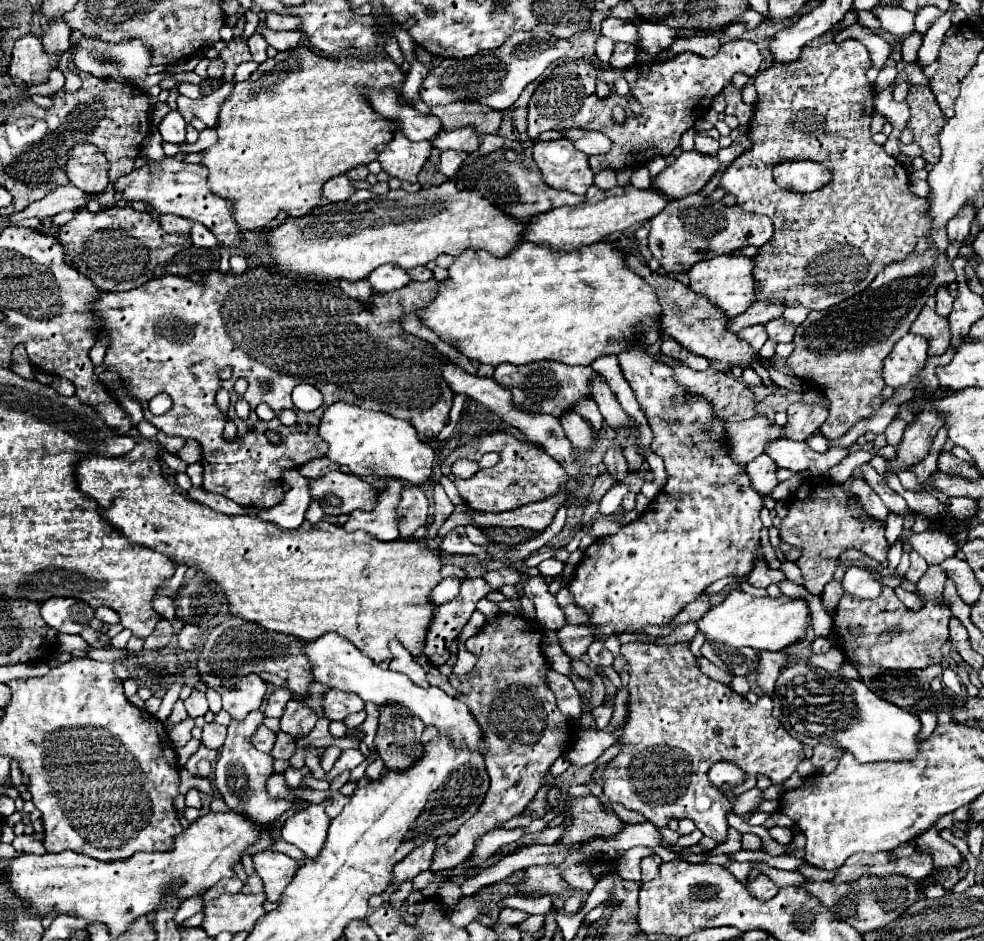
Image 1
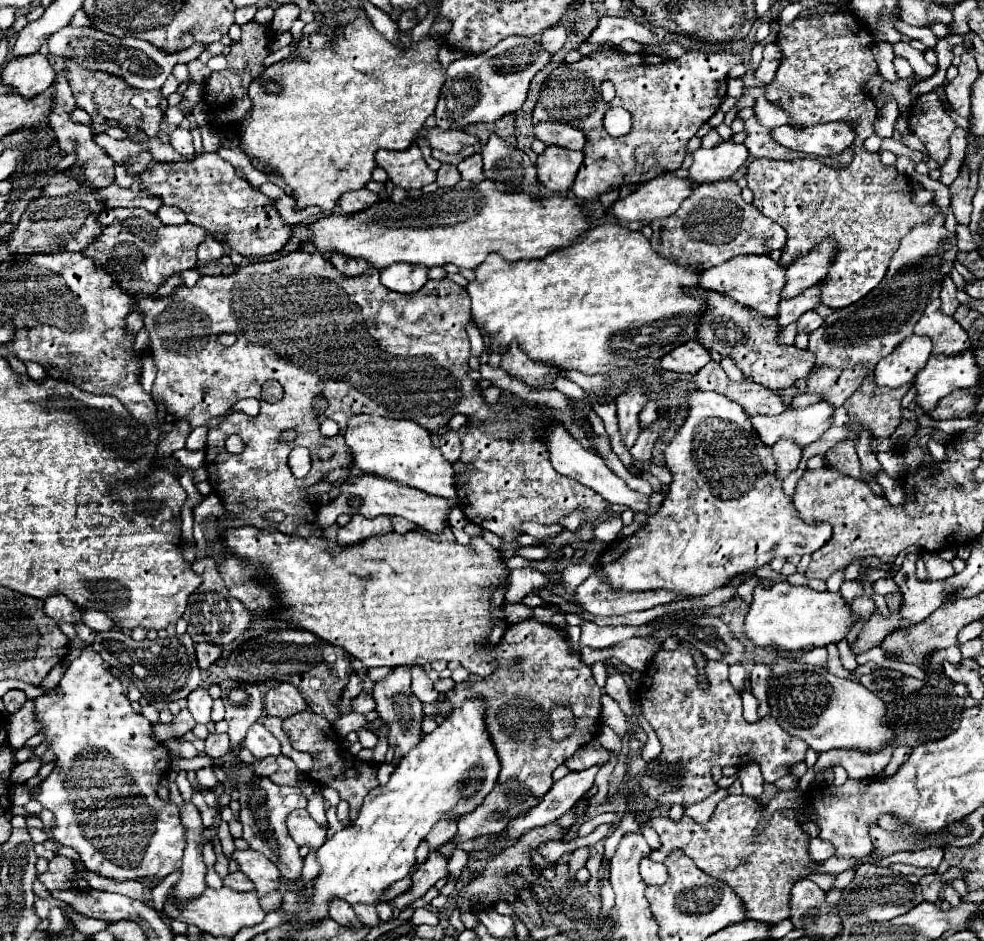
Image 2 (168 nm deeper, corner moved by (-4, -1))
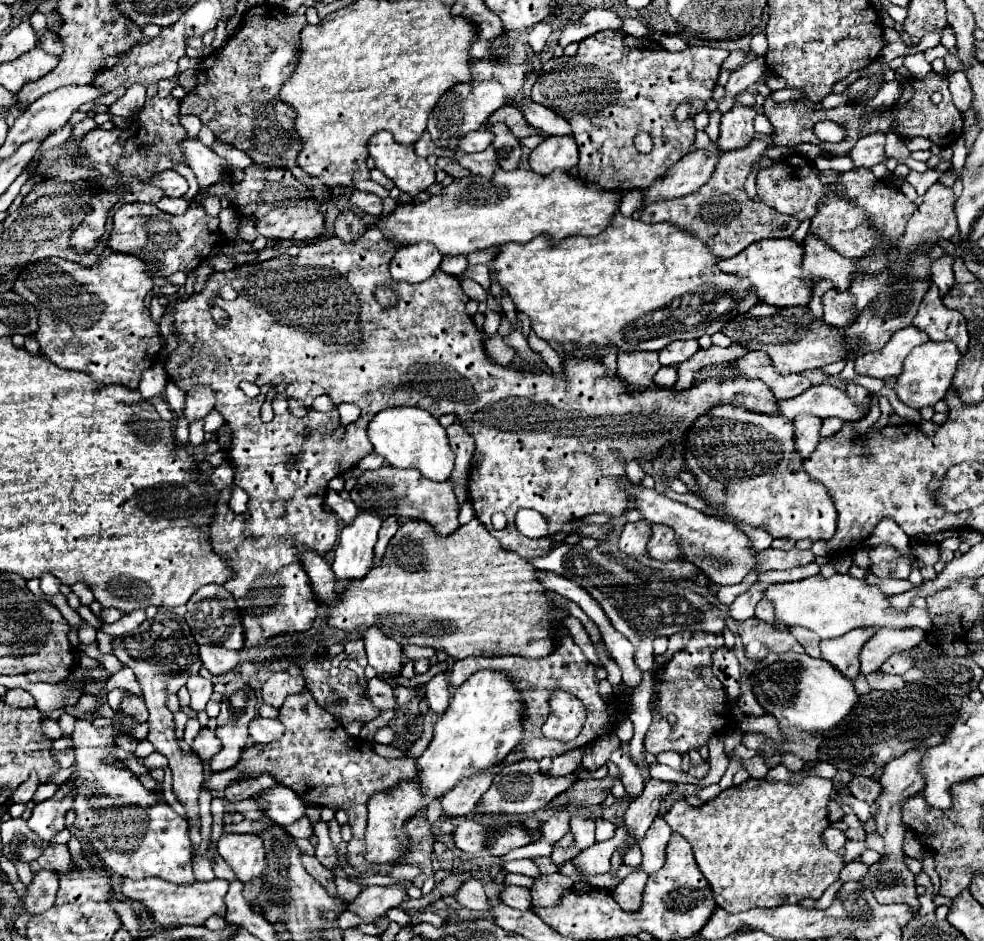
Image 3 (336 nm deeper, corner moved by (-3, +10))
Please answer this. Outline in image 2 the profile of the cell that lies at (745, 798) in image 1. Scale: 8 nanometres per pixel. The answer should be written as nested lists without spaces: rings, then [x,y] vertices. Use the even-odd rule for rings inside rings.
[[[727,795],[719,801],[707,825],[697,825],[687,815],[679,823],[673,823],[669,817],[649,817],[645,825],[659,833],[661,847],[645,857],[663,863],[673,851],[683,851],[701,871],[725,881],[741,897],[749,919],[761,923],[783,921],[789,917],[789,893],[793,883],[809,875],[809,869],[805,869],[805,865],[811,863],[807,855],[809,837],[801,831],[797,819],[784,817],[780,810],[773,814],[773,821],[769,821],[761,833],[755,833],[761,813],[763,807],[757,799]]]

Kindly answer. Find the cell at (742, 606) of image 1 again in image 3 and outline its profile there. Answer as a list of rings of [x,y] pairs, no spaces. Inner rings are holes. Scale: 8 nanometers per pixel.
[[[816,574],[798,582],[772,584],[764,596],[774,602],[778,620],[788,626],[814,630],[820,638],[836,638],[852,628],[922,628],[924,632],[930,632],[930,616],[926,610],[910,608],[908,612],[900,612],[888,604],[888,596],[878,586],[850,574],[834,574],[832,578]]]

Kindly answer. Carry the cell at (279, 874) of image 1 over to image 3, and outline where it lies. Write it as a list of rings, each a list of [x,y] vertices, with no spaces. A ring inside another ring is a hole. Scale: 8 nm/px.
[[[222,834],[218,838],[218,854],[236,872],[238,880],[248,882],[264,874],[266,856],[262,840],[256,834]]]

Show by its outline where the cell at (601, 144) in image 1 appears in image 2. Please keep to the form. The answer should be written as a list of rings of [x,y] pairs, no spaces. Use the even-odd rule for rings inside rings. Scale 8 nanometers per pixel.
[[[545,121],[535,125],[535,137],[541,139],[545,145],[559,145],[567,149],[585,149],[585,135],[583,131],[577,131],[575,127]]]

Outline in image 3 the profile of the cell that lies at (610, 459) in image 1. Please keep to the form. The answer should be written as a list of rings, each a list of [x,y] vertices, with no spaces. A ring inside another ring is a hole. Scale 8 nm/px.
[[[618,352],[618,374],[630,388],[646,388],[652,384],[660,362],[656,352]]]

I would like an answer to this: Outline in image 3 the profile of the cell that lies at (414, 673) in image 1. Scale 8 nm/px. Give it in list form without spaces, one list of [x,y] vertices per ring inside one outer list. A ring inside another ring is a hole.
[[[440,672],[426,684],[426,698],[428,698],[432,712],[436,712],[438,718],[444,716],[450,704],[450,684],[448,684],[446,674]]]

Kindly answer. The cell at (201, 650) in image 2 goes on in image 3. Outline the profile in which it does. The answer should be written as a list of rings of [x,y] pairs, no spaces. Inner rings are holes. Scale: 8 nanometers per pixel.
[[[200,646],[200,660],[214,676],[226,674],[240,664],[238,652],[232,652],[226,648],[216,648],[216,646]]]

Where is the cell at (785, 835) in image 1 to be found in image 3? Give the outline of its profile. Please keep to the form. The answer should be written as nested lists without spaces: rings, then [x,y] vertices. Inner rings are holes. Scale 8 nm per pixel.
[[[828,828],[826,832],[824,832],[824,842],[826,842],[826,846],[830,848],[830,850],[840,850],[844,844],[846,844],[846,836],[844,836],[844,832],[842,830],[838,830],[838,828]]]

